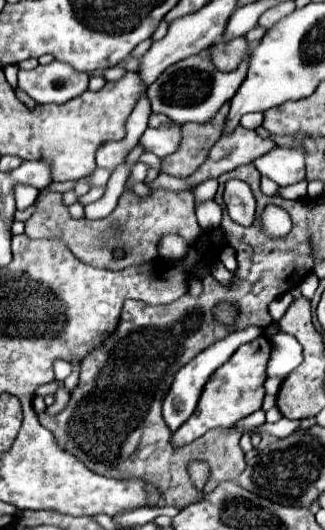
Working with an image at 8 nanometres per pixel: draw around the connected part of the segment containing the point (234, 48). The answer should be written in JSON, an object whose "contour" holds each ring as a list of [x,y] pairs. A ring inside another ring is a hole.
{"contour":[[[235,38],[229,44],[227,42],[215,44],[211,50],[213,64],[223,72],[235,70],[247,56],[249,56],[249,42],[245,38]]]}

